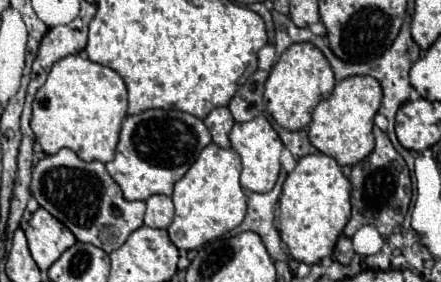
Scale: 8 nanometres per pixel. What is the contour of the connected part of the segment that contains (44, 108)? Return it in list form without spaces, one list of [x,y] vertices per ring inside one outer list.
[[[73,54],[55,62],[47,82],[37,90],[33,100],[31,130],[45,154],[55,154],[61,148],[69,148],[85,162],[109,162],[115,156],[121,120],[125,116],[127,88],[123,78],[107,66]]]

